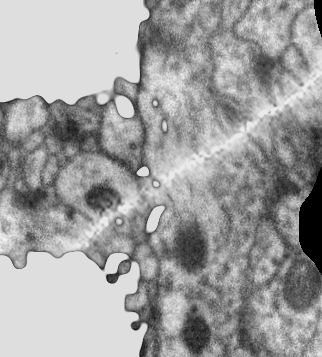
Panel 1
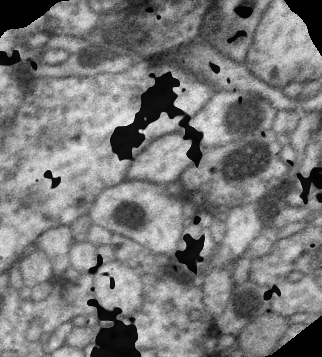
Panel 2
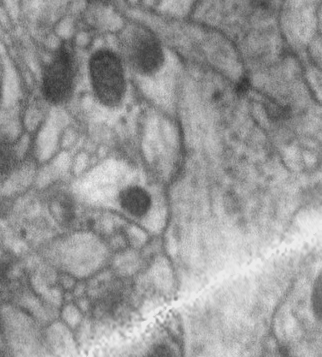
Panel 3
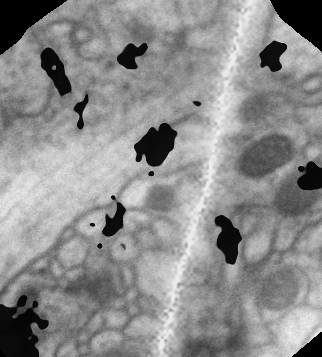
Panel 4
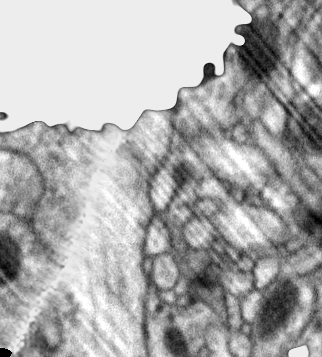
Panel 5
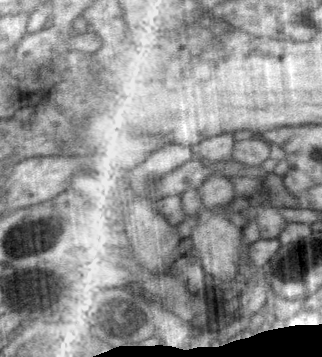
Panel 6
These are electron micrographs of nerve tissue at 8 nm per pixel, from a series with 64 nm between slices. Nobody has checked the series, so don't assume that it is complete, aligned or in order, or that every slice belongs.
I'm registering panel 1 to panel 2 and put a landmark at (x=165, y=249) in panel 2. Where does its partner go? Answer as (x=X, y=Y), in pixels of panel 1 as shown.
(x=54, y=194)

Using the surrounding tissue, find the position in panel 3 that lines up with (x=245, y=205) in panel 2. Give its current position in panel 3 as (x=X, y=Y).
(x=72, y=102)

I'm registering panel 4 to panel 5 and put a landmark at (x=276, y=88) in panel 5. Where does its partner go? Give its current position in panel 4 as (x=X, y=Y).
(x=279, y=231)

